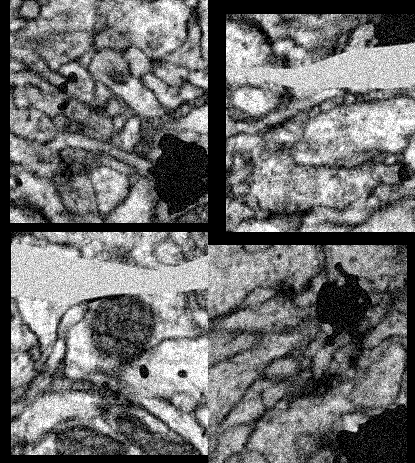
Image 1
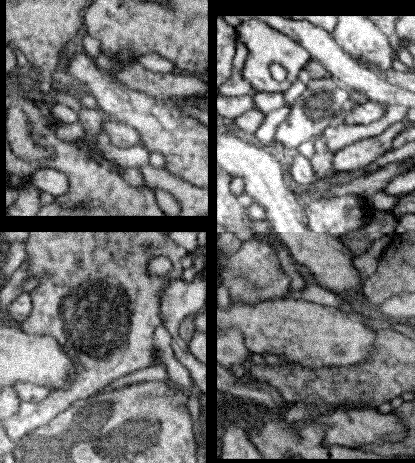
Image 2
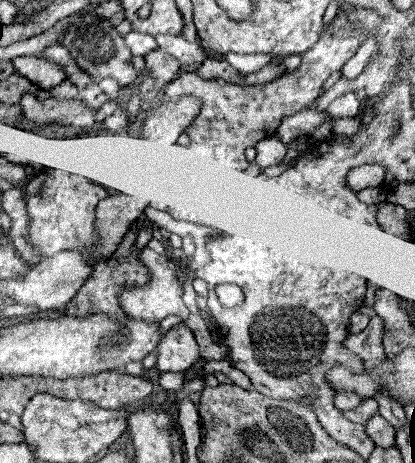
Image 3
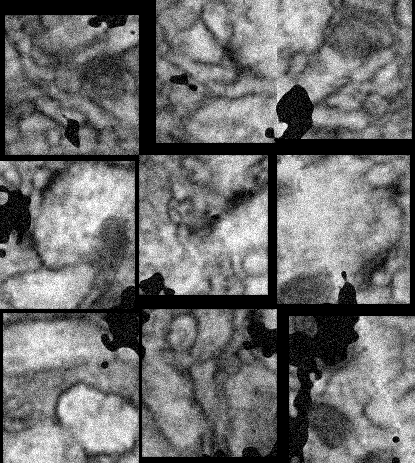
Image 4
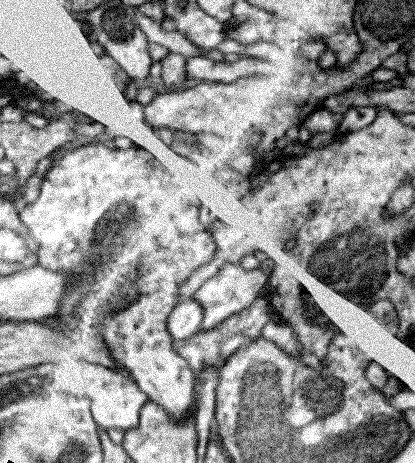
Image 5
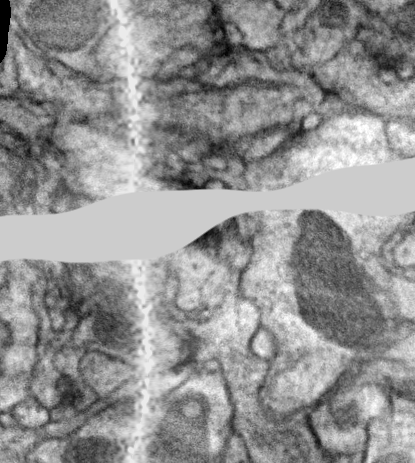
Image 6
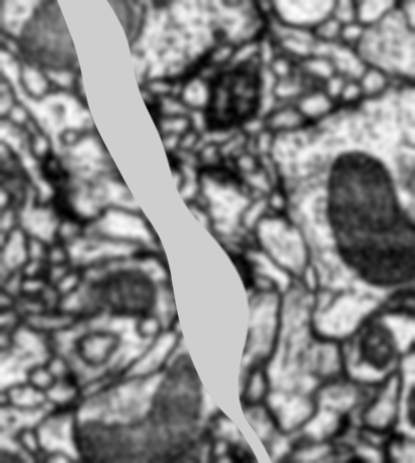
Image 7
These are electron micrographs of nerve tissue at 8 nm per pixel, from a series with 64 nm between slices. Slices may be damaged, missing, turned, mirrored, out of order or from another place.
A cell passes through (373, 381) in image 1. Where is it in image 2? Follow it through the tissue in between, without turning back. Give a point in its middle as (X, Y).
(18, 131)

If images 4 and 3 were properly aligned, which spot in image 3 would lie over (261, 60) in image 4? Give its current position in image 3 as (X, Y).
(222, 45)

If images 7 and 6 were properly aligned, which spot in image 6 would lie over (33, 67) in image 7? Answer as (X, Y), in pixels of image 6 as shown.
(38, 47)

